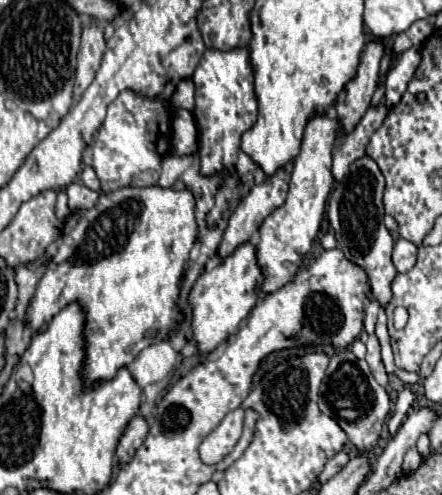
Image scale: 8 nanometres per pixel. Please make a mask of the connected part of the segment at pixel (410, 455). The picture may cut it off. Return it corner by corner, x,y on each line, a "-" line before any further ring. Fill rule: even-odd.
410,448
404,456
404,464
402,464
402,470
404,474
412,474
414,470
418,470
418,466
422,464
422,456
418,452
418,448

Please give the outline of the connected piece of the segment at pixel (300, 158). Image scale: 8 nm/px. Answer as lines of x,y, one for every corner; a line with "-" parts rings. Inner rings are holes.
324,114
324,116
314,116
308,122
308,126
304,130
302,150
294,160
294,170
292,170
286,202
282,208
272,212
272,216
268,216
264,220
264,224
260,226
260,230
254,238
258,266
264,276
264,282
260,288
262,296
268,296
294,280
298,268
302,266
306,252
310,250
310,246
318,234
318,228
320,228
320,222
322,222
324,210
326,210
326,198
328,198
328,194
332,190
332,182
334,182
332,150
334,150
336,134
338,134
336,118
330,118

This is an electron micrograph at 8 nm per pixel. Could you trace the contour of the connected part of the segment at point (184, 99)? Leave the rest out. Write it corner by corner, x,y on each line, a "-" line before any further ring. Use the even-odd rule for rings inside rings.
182,80
178,84
176,92
172,94
170,104
176,108
186,108
186,110
194,108
194,84
192,84
192,80

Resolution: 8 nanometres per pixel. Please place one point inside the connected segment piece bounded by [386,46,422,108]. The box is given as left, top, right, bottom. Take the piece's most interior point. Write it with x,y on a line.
403,70

